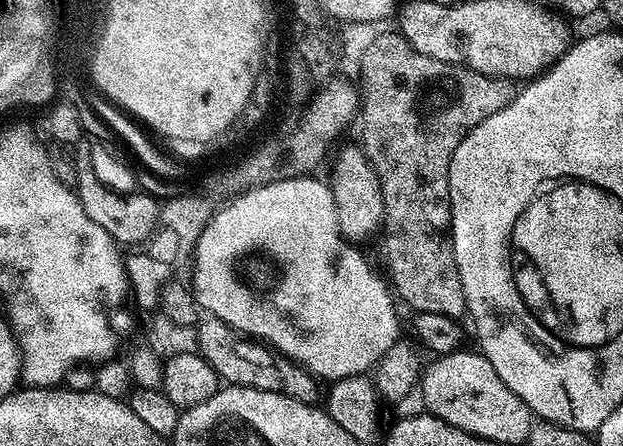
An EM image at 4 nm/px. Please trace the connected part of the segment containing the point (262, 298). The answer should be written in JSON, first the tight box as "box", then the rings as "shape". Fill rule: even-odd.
{"box":[189,182,400,381],"shape":[[[311,182],[276,184],[264,188],[263,191],[247,195],[246,199],[235,203],[235,206],[228,208],[218,218],[211,217],[205,225],[201,237],[195,243],[193,252],[195,272],[192,273],[191,279],[189,278],[189,286],[195,293],[195,301],[199,304],[200,312],[225,321],[225,325],[232,327],[236,333],[262,341],[266,346],[278,351],[280,355],[294,359],[300,367],[310,371],[320,381],[334,381],[370,372],[385,353],[385,349],[389,349],[389,345],[393,345],[400,338],[399,319],[395,316],[396,300],[393,298],[392,288],[385,282],[382,274],[379,276],[377,272],[371,271],[366,259],[358,252],[359,249],[339,234],[337,213],[331,210],[331,205],[334,203],[332,195],[317,183]]]}

